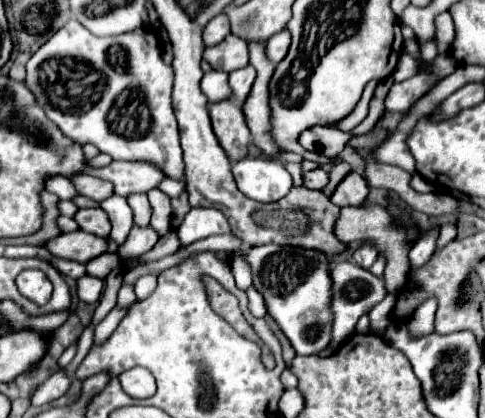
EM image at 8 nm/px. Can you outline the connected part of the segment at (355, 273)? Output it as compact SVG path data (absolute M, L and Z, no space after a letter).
M338 262L332 266L332 282L334 282L334 298L332 298L332 314L334 314L334 328L332 328L332 342L330 346L342 344L352 332L356 322L362 314L368 314L372 306L376 306L388 294L384 278L374 276L370 270L362 270L354 262Z

